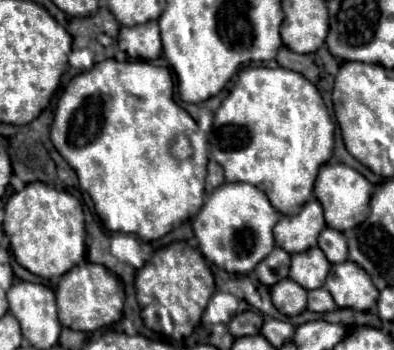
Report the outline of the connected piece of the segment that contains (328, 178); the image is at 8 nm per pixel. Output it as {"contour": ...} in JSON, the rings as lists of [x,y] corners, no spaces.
{"contour":[[[327,163],[320,168],[320,174],[314,184],[314,196],[320,200],[324,208],[324,218],[330,228],[344,232],[358,226],[366,220],[370,212],[370,196],[374,186],[354,168],[342,163]]]}

